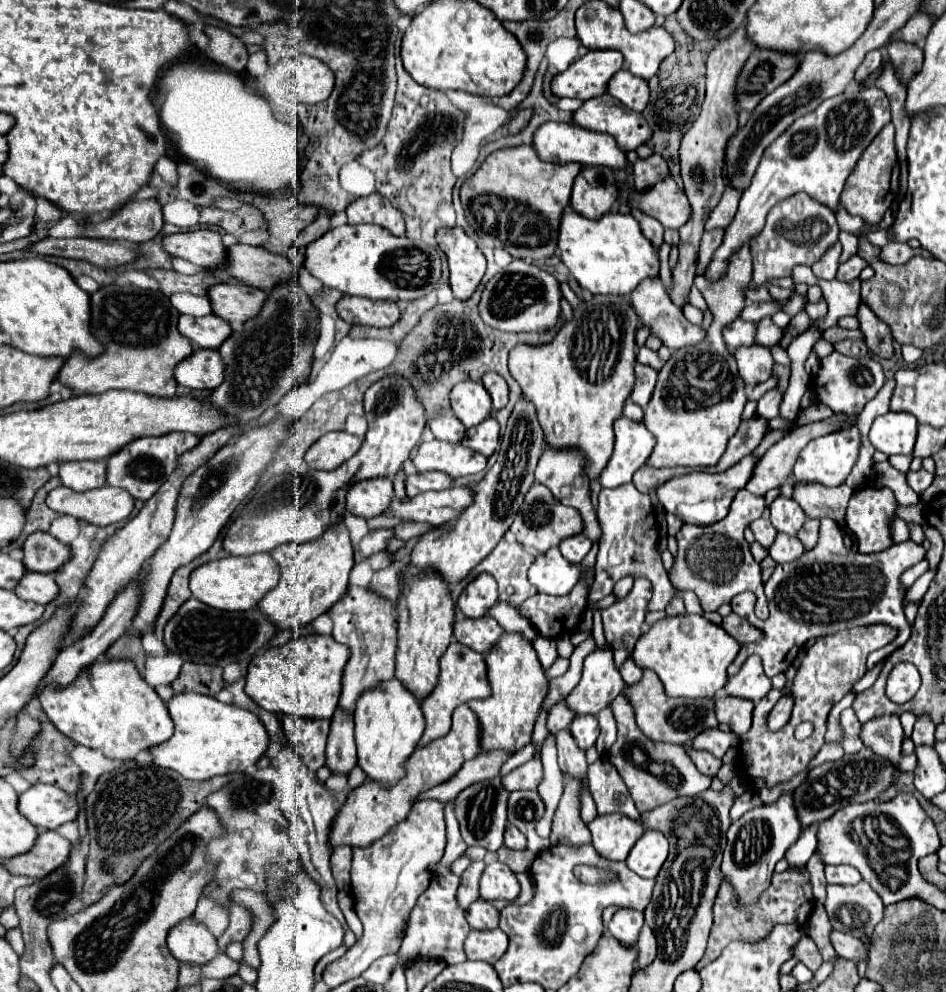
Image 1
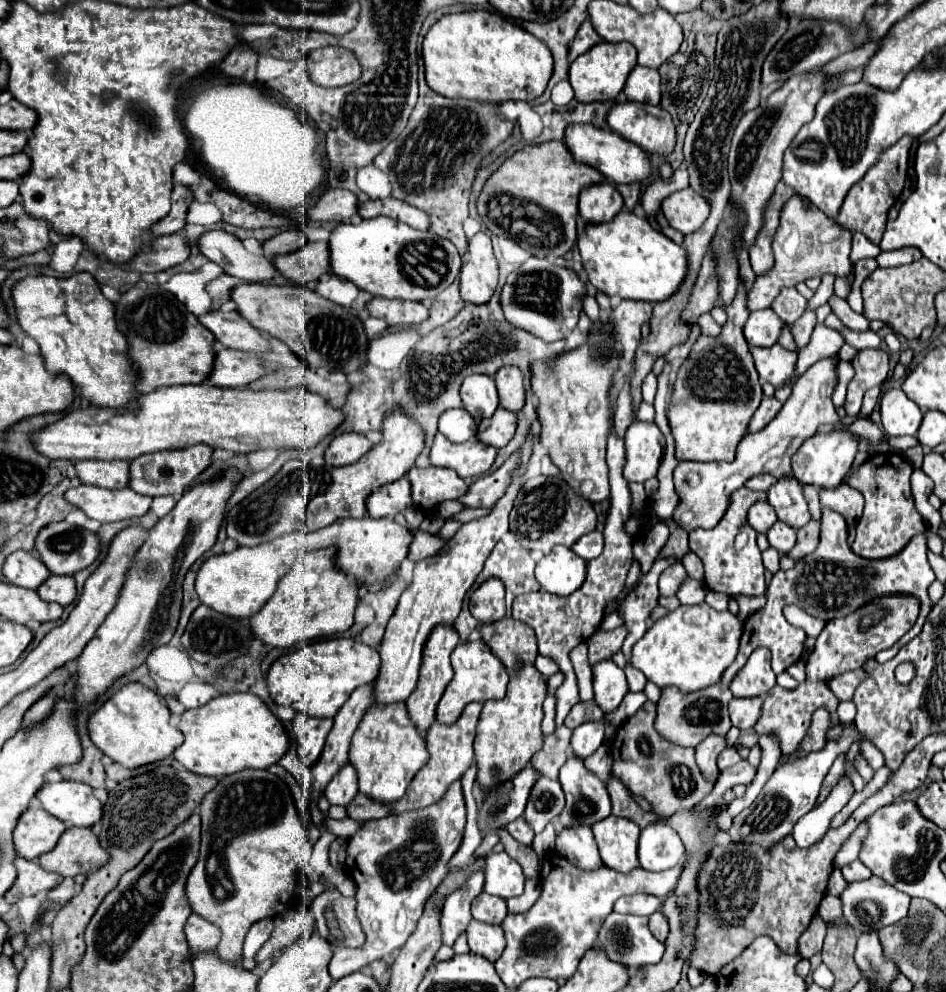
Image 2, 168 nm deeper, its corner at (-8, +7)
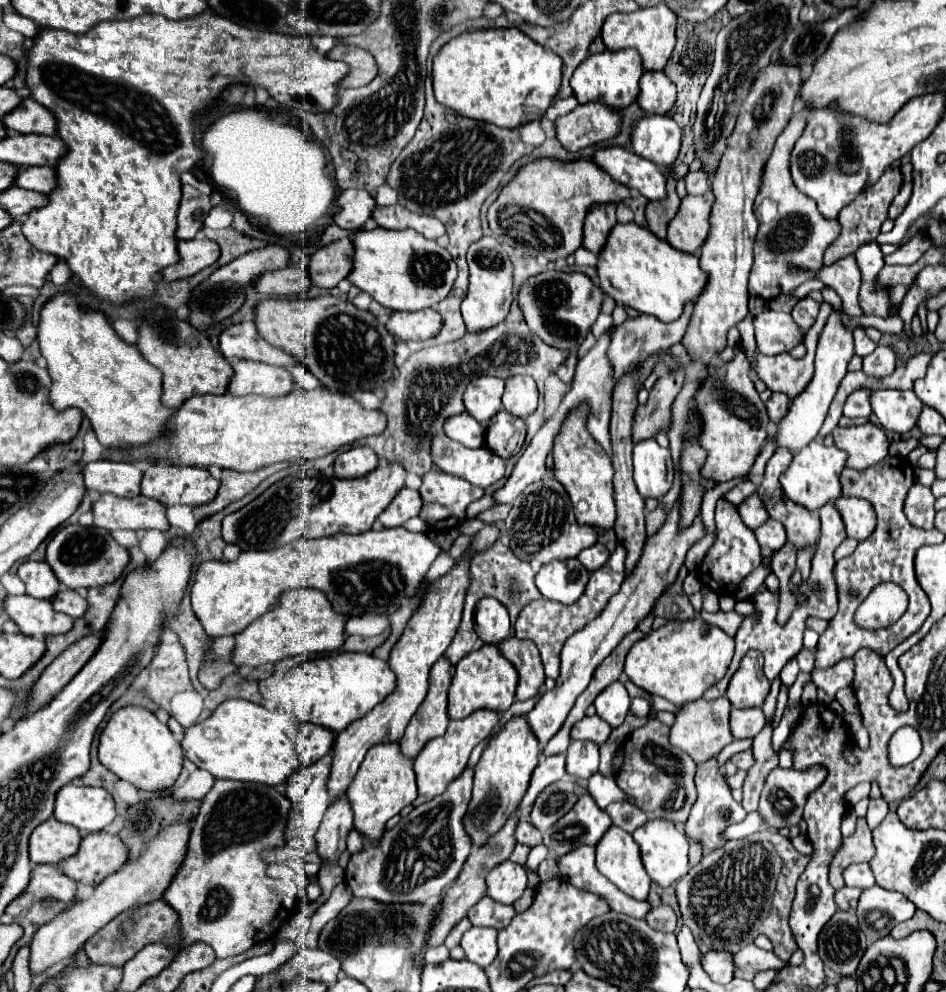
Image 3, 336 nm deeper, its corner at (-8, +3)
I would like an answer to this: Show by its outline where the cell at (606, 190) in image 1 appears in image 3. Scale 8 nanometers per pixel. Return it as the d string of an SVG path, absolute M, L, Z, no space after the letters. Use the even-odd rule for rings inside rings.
M594 204L588 208L584 218L584 246L598 254L616 224L616 204Z

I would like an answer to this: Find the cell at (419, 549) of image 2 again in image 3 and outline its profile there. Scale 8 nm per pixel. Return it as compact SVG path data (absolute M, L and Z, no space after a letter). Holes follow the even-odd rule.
M460 535L452 544L449 550L450 555L453 559L460 557L466 548L470 545L472 541L472 536Z

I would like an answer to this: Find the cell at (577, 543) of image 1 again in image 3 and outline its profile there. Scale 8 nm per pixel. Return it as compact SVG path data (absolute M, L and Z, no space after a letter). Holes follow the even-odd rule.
M596 542L594 546L590 546L590 548L582 550L582 552L578 554L578 560L586 566L586 570L588 570L588 572L594 572L594 570L598 570L598 568L608 560L608 556L610 556L608 548L606 548L604 544Z

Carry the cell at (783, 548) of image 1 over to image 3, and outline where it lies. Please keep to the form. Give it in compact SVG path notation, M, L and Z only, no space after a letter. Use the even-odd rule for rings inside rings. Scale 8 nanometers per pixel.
M772 518L764 526L756 528L754 534L756 534L758 544L762 548L766 548L766 550L772 550L772 552L780 550L786 544L786 530L784 530L784 526L780 522L772 520Z

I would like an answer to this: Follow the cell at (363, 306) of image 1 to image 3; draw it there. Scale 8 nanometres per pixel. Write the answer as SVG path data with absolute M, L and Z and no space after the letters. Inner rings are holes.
M434 308L414 312L392 312L386 328L398 340L428 340L442 328L442 316Z

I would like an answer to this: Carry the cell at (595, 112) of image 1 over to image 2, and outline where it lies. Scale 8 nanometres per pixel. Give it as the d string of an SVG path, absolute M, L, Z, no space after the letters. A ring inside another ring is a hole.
M624 102L616 104L608 112L608 124L614 132L622 134L628 142L640 146L648 154L658 154L658 156L670 156L676 146L676 128L672 122L672 116L660 108L660 106L650 106L650 104L640 104L640 102Z

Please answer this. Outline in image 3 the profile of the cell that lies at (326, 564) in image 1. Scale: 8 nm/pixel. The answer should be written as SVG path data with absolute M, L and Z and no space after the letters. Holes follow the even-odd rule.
M312 588L286 590L284 594L280 594L278 606L274 606L272 610L256 618L240 634L236 634L232 662L236 666L256 668L260 664L278 662L288 656L338 650L346 640L344 624L346 624L346 616L332 608L324 592L312 590Z

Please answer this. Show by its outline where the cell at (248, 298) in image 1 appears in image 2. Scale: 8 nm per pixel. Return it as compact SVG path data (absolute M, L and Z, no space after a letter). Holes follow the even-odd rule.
M242 284L234 288L232 300L238 304L238 312L252 326L282 340L310 368L352 374L362 370L368 362L368 336L364 332L362 320L350 308L322 298L308 286Z

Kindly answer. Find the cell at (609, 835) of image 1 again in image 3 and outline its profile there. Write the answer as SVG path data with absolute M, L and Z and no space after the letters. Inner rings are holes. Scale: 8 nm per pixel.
M610 826L596 844L596 866L622 892L636 900L646 900L650 878L642 866L640 848L630 832Z

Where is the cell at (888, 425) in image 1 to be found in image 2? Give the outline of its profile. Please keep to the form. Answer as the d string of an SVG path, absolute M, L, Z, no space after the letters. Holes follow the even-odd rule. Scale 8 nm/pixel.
M888 388L880 398L880 416L886 436L914 436L922 422L922 410L902 388Z

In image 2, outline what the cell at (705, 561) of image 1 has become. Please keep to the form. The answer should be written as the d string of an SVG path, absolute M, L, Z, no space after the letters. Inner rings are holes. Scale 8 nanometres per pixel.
M748 488L732 492L728 510L724 518L718 522L718 526L712 530L700 528L690 534L690 550L704 562L704 580L710 590L724 592L728 596L736 594L764 596L766 584L764 584L762 554L760 548L756 546L756 530L752 530L752 526L748 526L746 522L748 508L760 498L766 498L766 492L752 492Z

